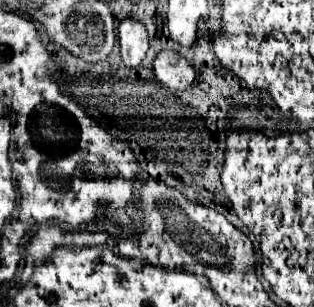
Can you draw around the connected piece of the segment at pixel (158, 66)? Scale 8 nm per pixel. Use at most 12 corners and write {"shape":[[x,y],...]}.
{"shape":[[176,52],[158,54],[158,82],[178,92],[196,78],[196,70]]}

